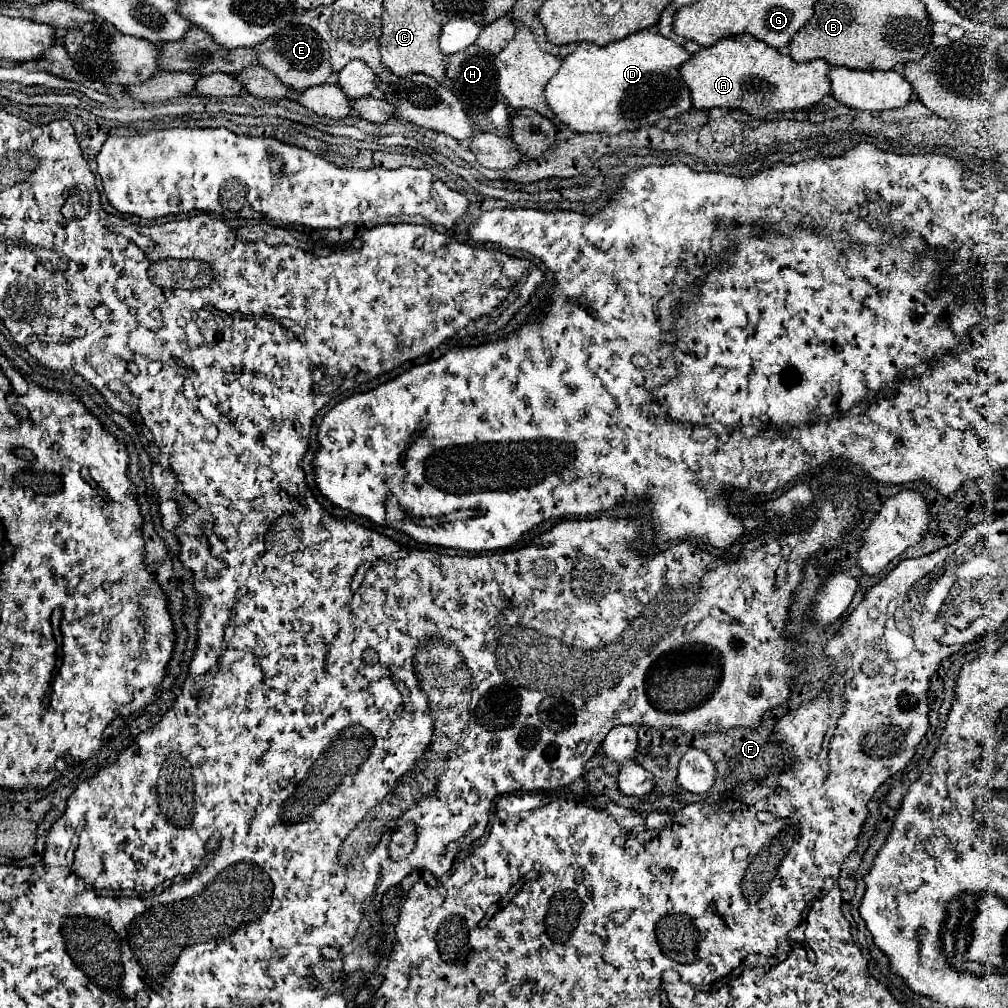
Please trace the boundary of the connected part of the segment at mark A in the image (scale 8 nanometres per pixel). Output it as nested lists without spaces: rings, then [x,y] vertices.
[[[752,35],[724,37],[712,47],[700,49],[682,65],[682,79],[692,91],[696,109],[740,109],[750,117],[764,119],[770,113],[804,111],[830,95],[830,65],[824,59],[796,63],[790,55],[768,47]]]

